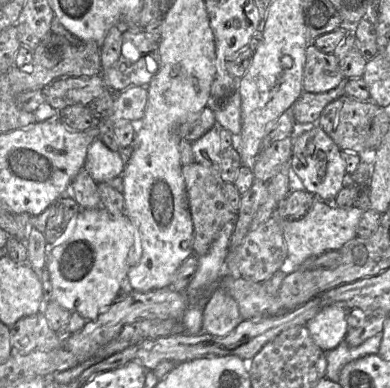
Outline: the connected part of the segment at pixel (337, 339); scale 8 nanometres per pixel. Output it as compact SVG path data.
M330 305L321 309L306 327L311 338L323 351L336 348L344 339L348 330L348 310L342 306Z

